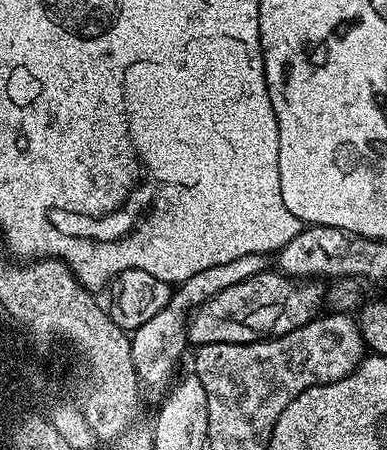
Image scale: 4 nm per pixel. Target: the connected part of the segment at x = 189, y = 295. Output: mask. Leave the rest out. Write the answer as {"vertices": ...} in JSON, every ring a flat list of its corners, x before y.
{"vertices":[[253,253,241,256,231,263,216,264,205,271,197,272,191,279,181,282,172,292,171,299,164,309,158,311,150,321,131,332,132,363,139,382,143,385,160,385,168,380,176,367,178,359,188,349,189,341,186,335,188,316,208,299,215,297,222,290,244,282,258,273,265,272,268,265,265,254]]}

